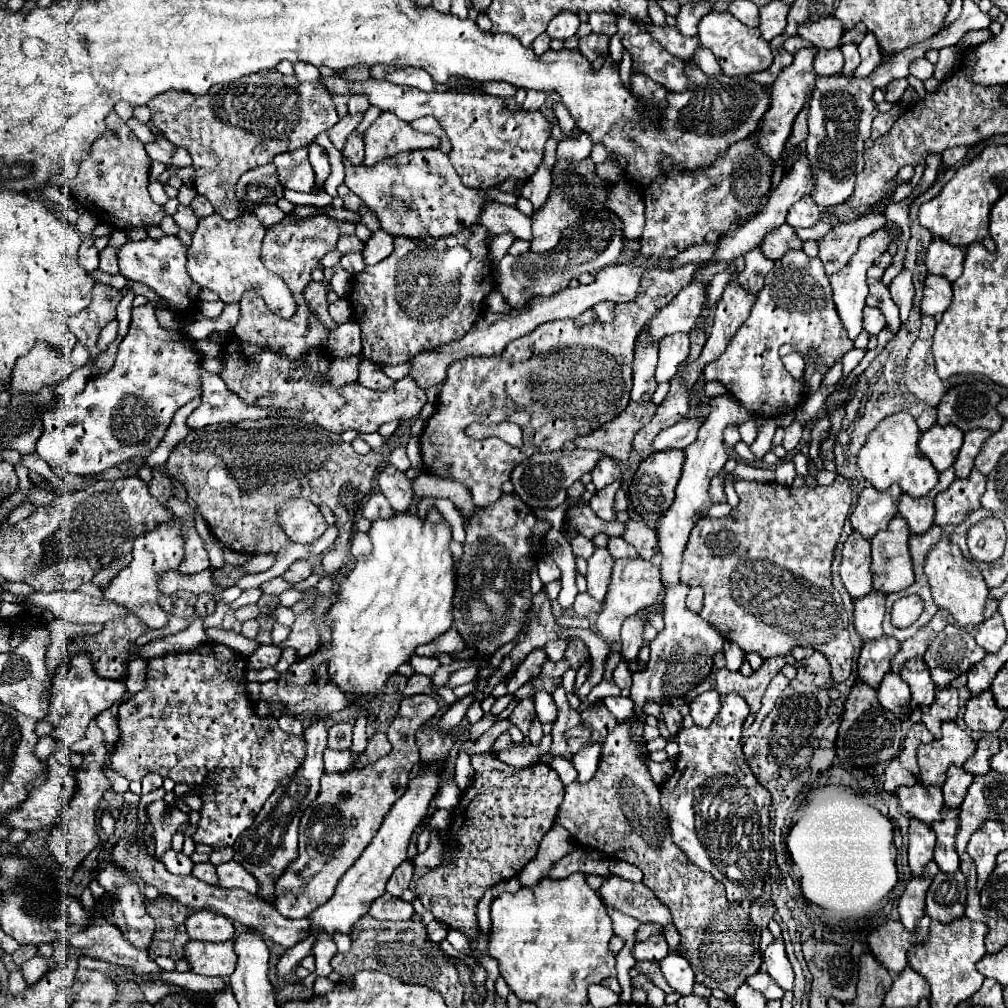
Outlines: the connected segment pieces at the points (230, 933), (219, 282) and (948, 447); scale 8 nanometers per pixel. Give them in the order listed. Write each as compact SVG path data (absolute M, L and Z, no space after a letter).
M208 909L188 915L184 925L186 925L190 939L202 939L202 941L212 941L212 943L232 939L236 931L230 919Z
M218 213L202 217L188 249L188 273L200 287L218 293L224 303L238 303L246 289L258 289L271 311L282 317L290 317L296 311L292 293L284 281L276 275L270 275L262 263L260 249L264 235L266 229L258 223L254 213L246 213L234 221L222 219Z
M934 425L922 433L918 447L942 473L954 465L954 459L962 447L962 437L964 433L954 425Z

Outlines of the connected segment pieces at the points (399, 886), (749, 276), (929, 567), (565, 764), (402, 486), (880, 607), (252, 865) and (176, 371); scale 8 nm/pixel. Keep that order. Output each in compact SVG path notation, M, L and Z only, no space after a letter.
M404 861L402 865L398 865L398 867L394 869L394 873L392 873L390 881L388 881L386 891L388 891L388 893L392 893L392 895L396 895L396 897L400 897L400 895L402 895L402 891L410 885L412 875L414 875L414 869L412 869L410 861Z
M754 247L754 251L748 251L744 259L746 259L746 269L738 275L738 283L742 283L742 287L746 287L748 291L758 293L760 287L764 285L766 273L774 267L774 261L766 259L760 247Z
M940 541L938 545L934 545L930 549L930 553L926 555L924 573L926 573L928 583L932 587L934 601L938 603L938 607L948 609L960 627L980 625L984 621L984 607L986 607L986 599L988 599L990 589L986 587L978 567L962 555L962 551L956 543Z
M556 756L552 759L550 766L558 773L564 786L569 785L576 780L577 772L570 760L567 760L562 756Z
M386 465L382 469L382 473L378 475L378 485L380 485L380 491L384 493L384 497L388 499L390 507L396 513L408 511L410 505L414 503L412 481L402 471L398 471L396 467Z
M870 591L866 597L854 601L854 629L862 641L882 637L882 621L886 613L886 597L880 591Z
M322 721L314 723L304 731L306 739L306 759L298 767L298 771L292 777L282 779L278 789L266 799L262 811L258 813L256 821L238 837L238 843L234 843L234 859L242 863L260 883L258 897L272 901L274 899L274 879L288 867L290 861L298 857L298 823L302 811L314 801L314 797L320 791L320 777L324 773L324 761L322 751L326 749L326 727Z
M151 303L133 308L132 323L128 335L118 347L114 367L104 375L88 379L84 391L74 395L58 413L44 415L44 433L36 443L36 453L50 467L60 467L62 471L78 475L96 475L124 463L126 459L136 459L138 455L146 459L160 445L174 413L188 401L200 397L200 363L202 355L182 331L168 331L160 327Z

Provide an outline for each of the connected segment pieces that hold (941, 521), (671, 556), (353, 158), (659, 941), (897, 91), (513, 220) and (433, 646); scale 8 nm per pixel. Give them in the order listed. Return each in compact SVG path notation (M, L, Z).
M972 469L970 477L956 479L944 493L936 495L936 525L960 525L966 517L980 509L980 497L986 491L986 477Z
M728 393L716 397L710 401L712 413L708 415L708 419L702 423L700 431L698 431L698 439L686 447L686 461L684 461L684 469L682 469L682 477L680 483L676 487L676 499L670 507L670 511L666 511L666 515L660 519L656 535L658 535L658 543L660 543L660 551L662 551L662 587L664 591L670 587L676 587L680 583L680 567L682 567L682 553L688 541L688 535L694 527L694 521L704 517L708 513L708 509L712 507L710 495L708 495L708 485L712 481L712 477L718 474L718 471L724 467L724 463L728 461L728 453L724 449L724 439L722 433L728 425L742 425L748 419L754 417L752 411L748 411L746 407L742 407L742 403L738 403L738 399L732 399Z
M352 133L346 141L346 147L342 149L344 161L352 163L352 165L362 165L364 161L364 143L362 143L362 135Z
M654 935L642 943L636 943L634 945L634 951L632 955L638 959L638 961L644 961L644 959L652 959L652 961L660 961L662 957L668 955L668 941L660 935Z
M892 79L892 83L886 89L886 101L896 103L902 97L902 93L906 91L906 87L908 87L906 79Z
M488 203L480 213L480 223L492 233L512 233L516 239L532 239L532 217L520 213L516 207L502 203Z
M452 627L450 631L446 631L442 637L434 639L430 645L422 645L416 649L416 655L424 655L424 657L436 657L438 653L448 653L448 655L458 655L464 649L464 641L458 635L458 631Z

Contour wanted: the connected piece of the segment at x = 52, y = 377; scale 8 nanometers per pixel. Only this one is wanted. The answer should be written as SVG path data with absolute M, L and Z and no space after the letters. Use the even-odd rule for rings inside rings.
M38 341L34 349L20 357L12 371L12 389L10 393L20 391L38 391L42 385L54 385L64 381L76 367L64 361L52 345Z

